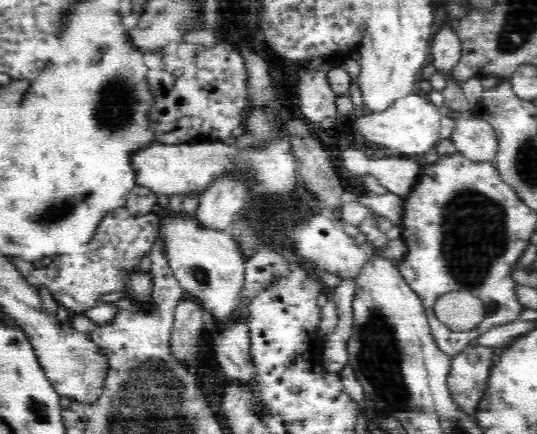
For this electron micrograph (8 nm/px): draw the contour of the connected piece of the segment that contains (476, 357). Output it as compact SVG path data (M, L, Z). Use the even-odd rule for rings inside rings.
M476 346L464 349L458 355L451 356L451 371L448 372L447 384L452 400L469 416L474 416L478 407L478 397L486 391L486 381L490 379L492 357L496 349Z

